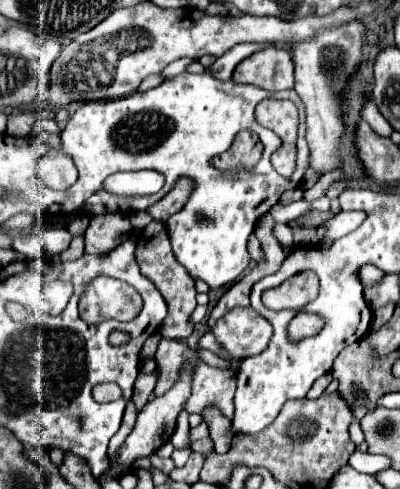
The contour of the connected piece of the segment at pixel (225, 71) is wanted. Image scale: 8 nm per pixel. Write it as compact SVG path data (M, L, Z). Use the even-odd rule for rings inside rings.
M238 43L230 51L226 51L226 55L218 57L208 71L212 75L218 75L218 79L230 79L230 75L234 73L234 69L240 61L244 61L248 55L262 51L266 47L270 47L270 43Z

